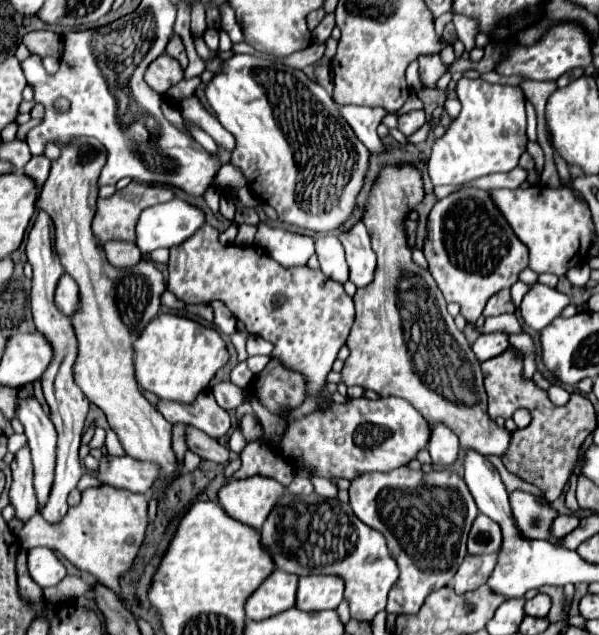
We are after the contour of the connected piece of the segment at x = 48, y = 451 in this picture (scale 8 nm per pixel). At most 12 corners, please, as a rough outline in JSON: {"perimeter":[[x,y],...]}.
{"perimeter":[[37,398],[23,400],[37,510],[49,500],[57,432]]}

